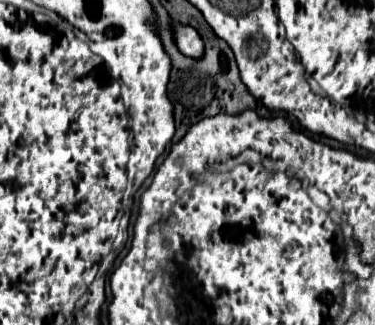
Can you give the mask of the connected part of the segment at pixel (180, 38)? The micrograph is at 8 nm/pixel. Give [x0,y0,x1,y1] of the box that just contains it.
[172,23,204,59]

